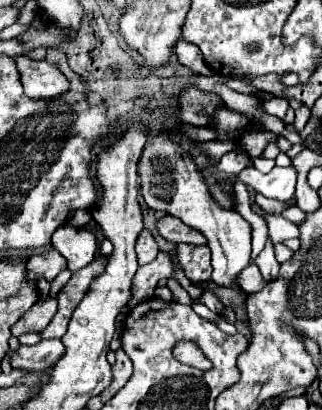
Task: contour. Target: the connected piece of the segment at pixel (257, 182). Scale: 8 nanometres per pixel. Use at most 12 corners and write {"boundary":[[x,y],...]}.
{"boundary":[[249,165],[239,175],[215,171],[210,180],[238,181],[265,197],[293,199],[297,169],[273,167],[263,175]]}

